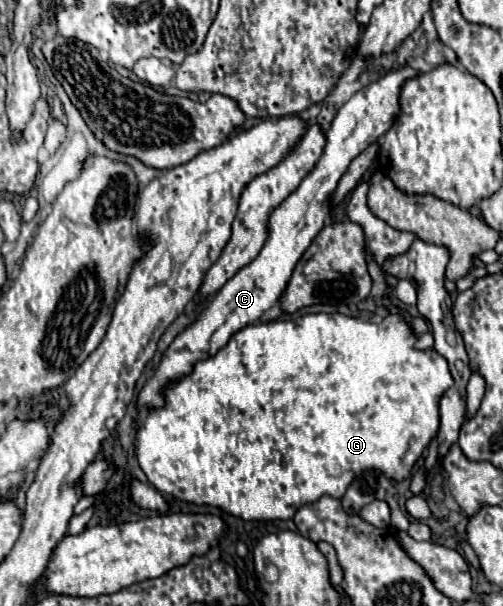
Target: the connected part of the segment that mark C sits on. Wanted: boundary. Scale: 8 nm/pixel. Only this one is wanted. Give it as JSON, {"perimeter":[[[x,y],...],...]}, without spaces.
{"perimeter":[[[399,66],[387,70],[377,80],[369,82],[365,88],[355,92],[339,110],[337,116],[327,130],[327,144],[321,160],[317,162],[315,170],[301,182],[301,186],[273,212],[269,220],[269,236],[257,254],[255,260],[251,260],[247,266],[243,266],[213,298],[213,302],[207,304],[207,308],[197,316],[193,324],[189,324],[181,334],[175,336],[175,340],[169,344],[167,352],[161,356],[159,366],[155,368],[153,376],[145,382],[145,386],[137,394],[137,410],[143,408],[161,408],[165,404],[163,390],[171,382],[181,380],[183,376],[191,374],[193,366],[201,360],[207,360],[215,356],[223,344],[243,326],[253,324],[259,320],[259,316],[275,306],[279,302],[279,296],[283,294],[291,272],[303,252],[309,248],[313,238],[321,232],[325,218],[331,212],[333,192],[337,188],[339,178],[349,168],[351,160],[359,156],[363,148],[367,148],[371,142],[383,136],[395,118],[399,116],[399,92],[405,80],[415,78],[419,70],[411,66]]]}

